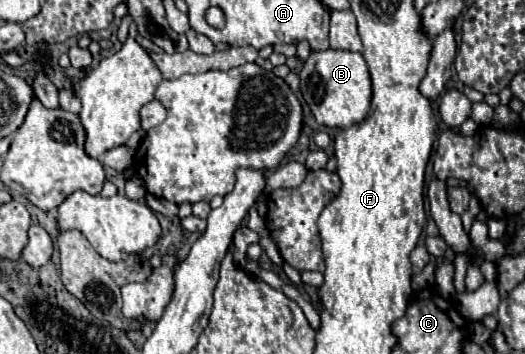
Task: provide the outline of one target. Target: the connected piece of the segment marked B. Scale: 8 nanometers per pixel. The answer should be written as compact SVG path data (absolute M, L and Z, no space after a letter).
M341 49L311 53L309 59L303 63L299 79L301 79L303 99L307 101L319 125L343 129L367 117L371 105L371 77L361 53L341 51Z

